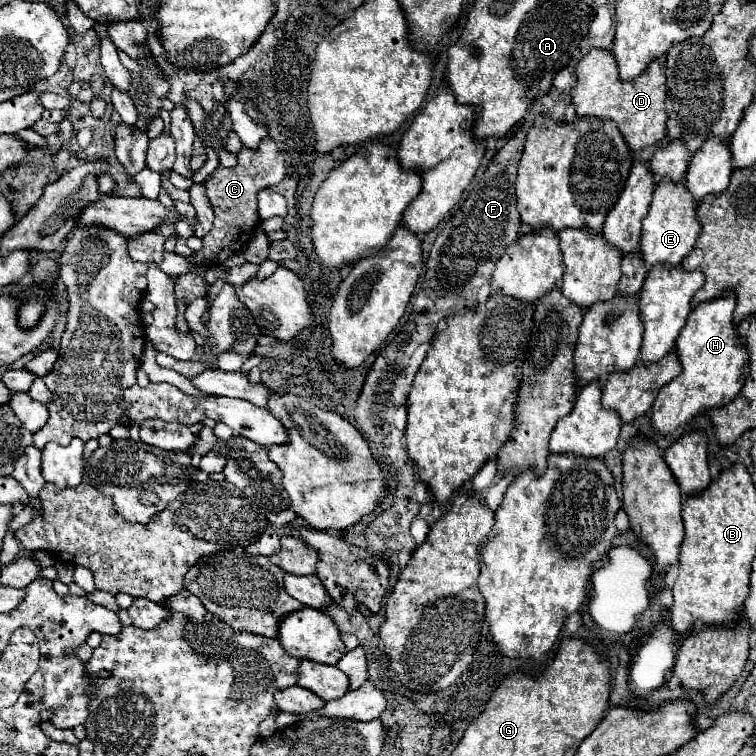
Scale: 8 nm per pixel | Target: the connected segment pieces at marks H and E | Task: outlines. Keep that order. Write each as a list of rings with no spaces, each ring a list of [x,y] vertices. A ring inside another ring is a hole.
[[[720,297],[710,303],[702,303],[690,311],[684,329],[676,339],[676,355],[682,365],[682,373],[668,385],[664,385],[652,405],[652,427],[670,435],[680,427],[686,427],[700,413],[724,407],[742,389],[742,373],[748,373],[748,353],[738,343],[736,327],[732,325],[736,299]]]
[[[668,179],[660,181],[654,189],[650,211],[642,221],[640,255],[642,255],[644,263],[650,269],[656,265],[662,265],[668,269],[678,267],[682,263],[682,259],[696,245],[698,235],[700,235],[700,223],[696,219],[696,205],[684,187],[684,181],[680,181],[680,183],[670,183]]]

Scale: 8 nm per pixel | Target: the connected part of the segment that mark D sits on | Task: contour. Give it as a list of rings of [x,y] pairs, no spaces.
[[[592,49],[576,65],[576,87],[572,89],[572,103],[578,117],[594,115],[600,119],[614,121],[628,145],[630,151],[642,151],[646,147],[658,145],[666,139],[666,77],[664,77],[666,57],[654,59],[644,75],[624,83],[618,79],[618,67],[610,51]]]

